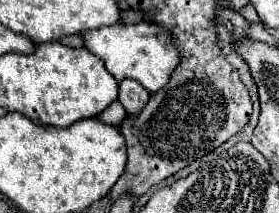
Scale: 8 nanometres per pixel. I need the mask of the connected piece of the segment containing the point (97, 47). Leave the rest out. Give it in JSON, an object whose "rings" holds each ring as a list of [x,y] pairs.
{"rings":[[[145,20],[133,26],[115,24],[103,26],[99,30],[87,30],[87,34],[83,34],[81,38],[85,48],[105,62],[105,68],[113,74],[113,78],[117,78],[119,82],[125,78],[137,80],[149,92],[157,92],[159,86],[165,86],[169,74],[179,64],[179,52],[171,46],[171,36],[167,34],[167,30]]]}

